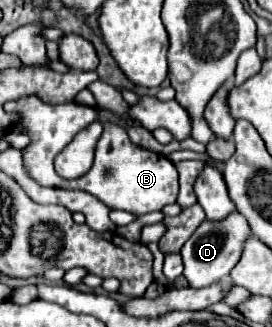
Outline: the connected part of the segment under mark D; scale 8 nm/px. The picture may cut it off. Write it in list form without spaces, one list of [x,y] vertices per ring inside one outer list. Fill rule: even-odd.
[[[233,210],[233,214],[229,214],[229,218],[223,218],[221,222],[205,220],[181,248],[181,256],[185,262],[183,274],[189,280],[191,288],[203,288],[213,282],[225,280],[233,266],[239,262],[243,244],[249,236],[251,236],[249,222],[245,222],[243,214],[239,214],[237,210]]]

